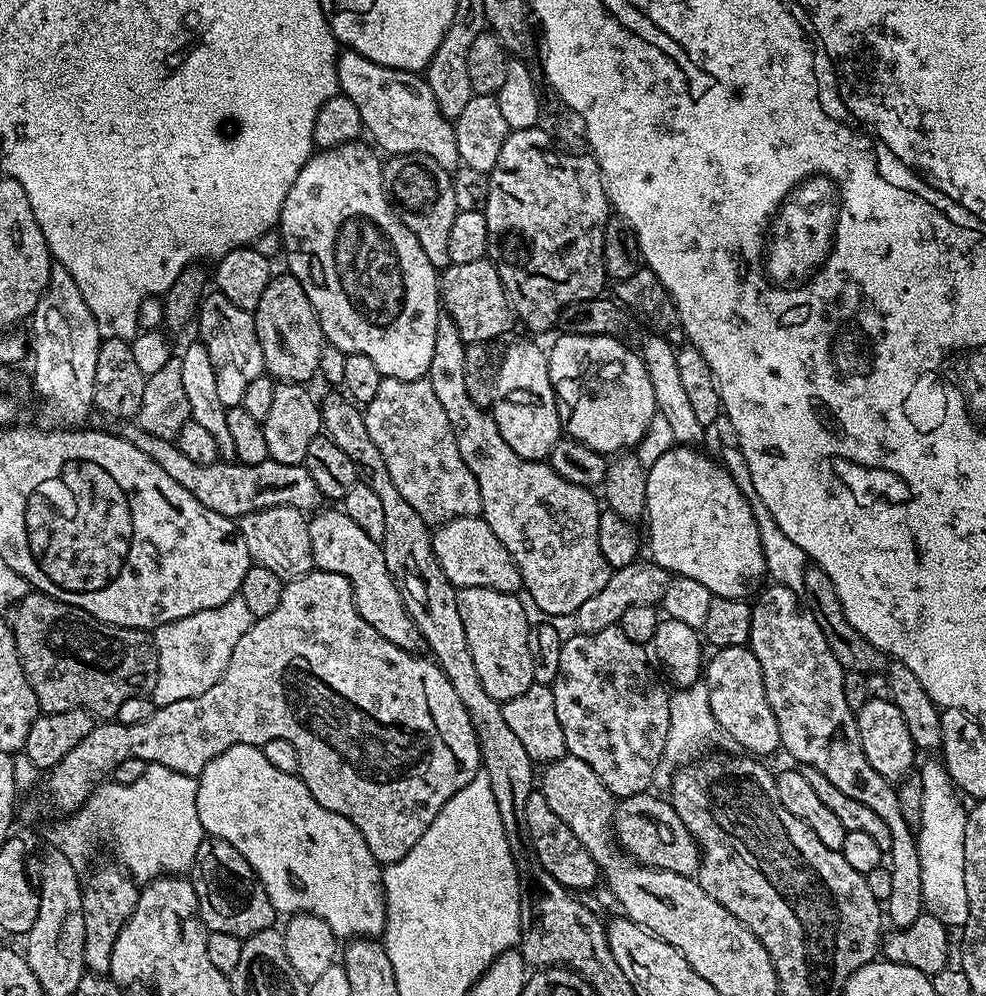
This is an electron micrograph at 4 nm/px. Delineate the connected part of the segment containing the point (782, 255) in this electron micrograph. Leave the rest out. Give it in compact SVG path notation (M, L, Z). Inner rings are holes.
M810 176L793 187L776 209L766 236L762 268L771 283L792 286L816 275L832 248L832 237L836 235L836 216L839 212L840 194L834 181L827 176Z

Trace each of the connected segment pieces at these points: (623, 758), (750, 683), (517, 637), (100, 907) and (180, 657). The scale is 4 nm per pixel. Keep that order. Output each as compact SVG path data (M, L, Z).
M618 626L598 630L594 634L572 634L564 641L558 678L550 686L554 706L558 709L558 722L562 722L562 734L566 734L568 755L586 762L586 766L602 778L616 798L649 791L653 787L651 784L656 776L656 767L661 767L666 750L670 730L670 696L667 691L664 693L660 685L661 677L647 655L645 645L630 642Z
M751 647L715 649L707 657L702 680L708 686L708 701L717 729L723 735L725 732L738 747L745 748L740 750L756 758L768 758L764 756L781 747L778 718L774 718L774 710L770 710L766 686L762 682L762 666L758 666L758 658L754 658Z
M474 586L459 589L456 593L456 601L458 614L462 614L462 626L466 626L466 642L470 642L470 654L474 657L474 666L478 669L478 678L482 678L482 687L486 690L486 694L490 694L490 698L501 702L518 698L518 694L526 694L526 690L534 683L528 645L530 625L526 614L523 613L522 602L519 601L518 595Z
M112 864L105 868L93 867L82 884L82 922L86 926L84 966L92 974L107 974L110 970L110 954L114 954L114 942L122 926L126 926L130 914L134 914L134 906L140 897L137 881L133 880L123 867Z
M237 594L222 602L222 606L198 610L198 614L178 618L155 629L158 678L150 693L153 705L182 702L186 698L198 698L206 694L206 690L210 690L210 686L222 678L230 662L230 654L234 654L234 646L238 646L242 634L250 630L253 619L246 602L242 602Z

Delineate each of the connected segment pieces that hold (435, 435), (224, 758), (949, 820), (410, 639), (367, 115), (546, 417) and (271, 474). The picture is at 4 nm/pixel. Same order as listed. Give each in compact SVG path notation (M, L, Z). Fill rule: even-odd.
M383 377L378 386L378 394L369 404L363 405L366 430L370 430L370 438L374 438L374 446L382 450L382 458L386 462L386 470L390 470L390 479L398 486L398 494L418 510L418 514L429 526L439 526L454 518L463 516L480 516L482 494L478 490L478 482L474 474L462 462L462 454L458 454L458 442L454 438L454 430L450 426L450 418L446 418L446 410L442 410L442 402L434 394L434 386L425 378L423 380L399 380Z
M230 746L201 770L197 779L198 818L208 836L230 842L262 882L277 913L308 913L324 919L337 938L380 938L384 935L386 902L382 865L370 854L366 838L342 814L326 810L299 776L291 776L267 760L263 747Z
M928 758L924 765L919 765L918 771L922 778L922 822L915 833L918 846L918 862L922 862L922 894L927 915L938 918L949 929L959 929L968 921L968 899L966 898L966 822L969 809L964 808L965 801L955 784L952 783L950 774L945 770L943 763L937 759Z
M343 510L319 512L308 520L313 565L325 572L342 574L342 578L350 582L358 614L362 614L362 618L382 634L382 638L394 642L394 646L402 650L419 653L425 647L424 639L414 618L410 618L402 602L402 594L386 566L381 541L365 534Z
M351 50L341 51L337 55L336 73L340 92L357 106L363 131L372 135L371 143L381 153L392 156L420 153L449 170L461 167L453 121L441 114L423 75L375 64L370 62L370 58Z
M516 340L504 348L490 411L506 446L527 460L547 461L552 447L561 439L560 415L554 386L550 382L548 354L532 340Z
M116 422L111 425L110 431L112 435L121 436L126 442L138 446L138 450L158 462L158 466L162 466L162 470L166 470L166 474L170 474L170 478L174 478L178 486L190 490L190 494L194 494L194 498L198 498L198 502L202 502L206 510L214 510L223 516L239 518L274 506L290 506L308 514L317 507L316 503L321 503L318 486L314 486L314 478L310 478L308 469L303 464L283 464L271 458L257 464L190 462L190 458L182 454L177 444L146 434L146 430L142 430L139 423Z

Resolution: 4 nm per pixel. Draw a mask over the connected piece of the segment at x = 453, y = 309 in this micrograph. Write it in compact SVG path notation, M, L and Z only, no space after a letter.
M485 258L478 262L448 265L443 269L438 280L440 286L440 303L443 311L458 328L458 334L465 345L499 341L514 325L512 305L502 286L502 278L498 278L498 270L491 260Z

